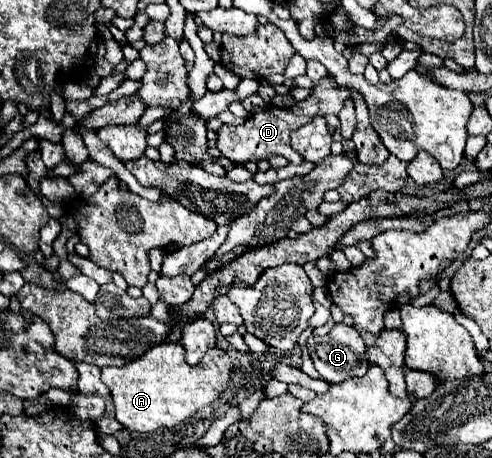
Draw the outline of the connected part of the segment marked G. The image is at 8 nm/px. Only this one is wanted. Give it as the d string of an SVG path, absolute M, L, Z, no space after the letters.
M335 324L329 334L307 338L307 350L317 372L327 382L343 382L347 378L363 376L369 368L365 358L365 344L359 332L347 324Z

